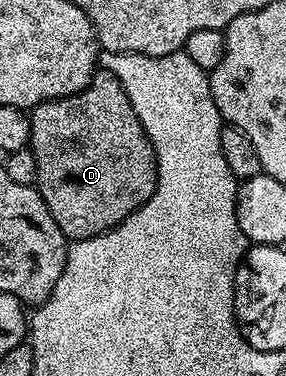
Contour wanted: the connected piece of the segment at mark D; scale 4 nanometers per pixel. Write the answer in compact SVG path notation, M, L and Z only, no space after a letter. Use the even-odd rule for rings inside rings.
M95 70L90 84L83 91L40 103L29 112L29 117L29 149L36 157L36 186L44 205L48 205L48 213L52 213L67 240L91 239L110 231L133 211L140 209L148 197L152 197L158 180L154 150L140 125L140 117L136 117L132 109L128 93L124 93L124 85L120 85L118 78L110 71Z

